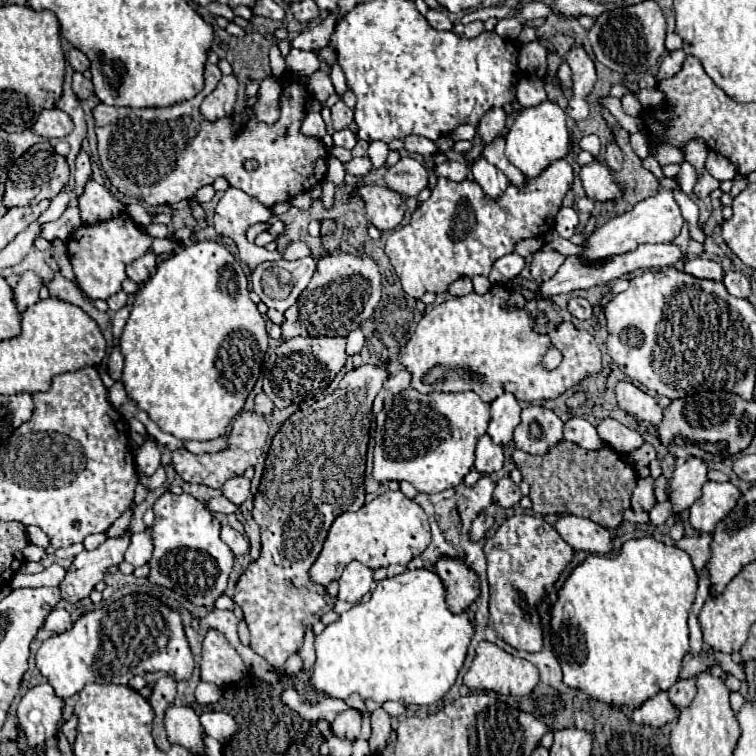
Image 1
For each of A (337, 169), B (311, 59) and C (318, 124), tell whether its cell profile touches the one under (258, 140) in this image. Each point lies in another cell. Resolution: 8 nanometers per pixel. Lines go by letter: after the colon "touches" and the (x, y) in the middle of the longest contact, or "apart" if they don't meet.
A: touches (327, 167)
B: touches (295, 73)
C: touches (306, 133)

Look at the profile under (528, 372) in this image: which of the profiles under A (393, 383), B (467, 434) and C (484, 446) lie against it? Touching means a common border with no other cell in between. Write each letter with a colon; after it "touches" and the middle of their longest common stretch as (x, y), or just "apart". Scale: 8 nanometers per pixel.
A: touches (408, 374)
B: touches (451, 393)
C: apart

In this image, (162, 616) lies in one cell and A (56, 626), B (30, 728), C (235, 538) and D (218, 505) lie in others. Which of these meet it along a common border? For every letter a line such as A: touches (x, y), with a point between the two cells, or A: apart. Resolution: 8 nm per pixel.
A: touches (63, 631)
B: touches (55, 692)
C: apart
D: apart

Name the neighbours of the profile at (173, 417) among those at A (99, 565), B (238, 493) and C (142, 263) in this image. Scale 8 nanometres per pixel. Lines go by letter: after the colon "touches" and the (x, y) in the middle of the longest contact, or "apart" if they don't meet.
A: apart
B: apart
C: touches (151, 274)

